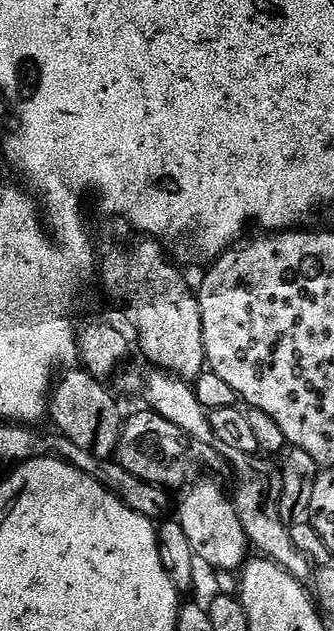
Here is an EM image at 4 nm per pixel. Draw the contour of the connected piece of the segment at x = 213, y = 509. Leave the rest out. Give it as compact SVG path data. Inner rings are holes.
M205 479L197 483L181 499L181 515L179 522L194 556L203 564L214 567L217 571L233 571L245 566L251 551L249 538L245 535L243 525L239 521L239 513L235 509L232 498L217 483Z

